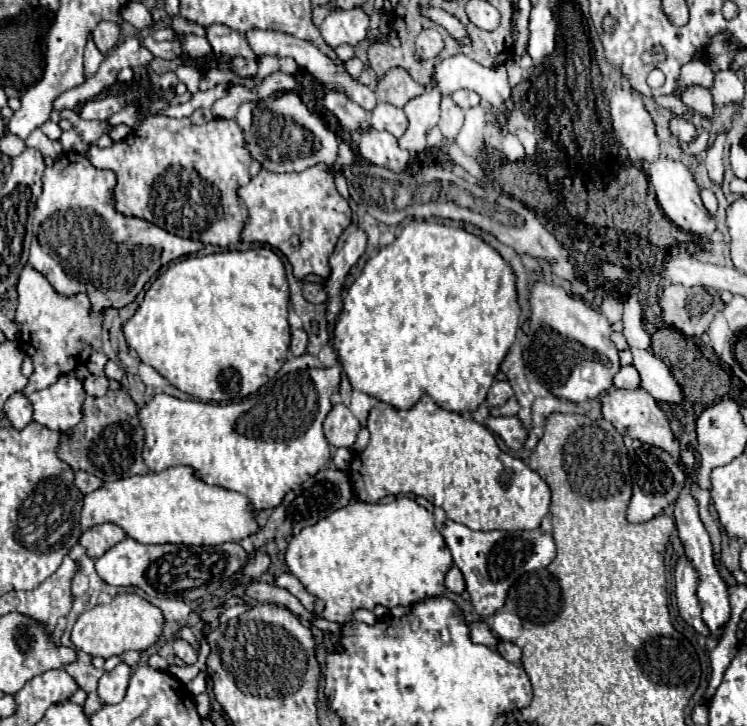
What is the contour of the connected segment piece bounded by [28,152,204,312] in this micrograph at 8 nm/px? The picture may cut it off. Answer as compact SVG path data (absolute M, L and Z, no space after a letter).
M78 152L62 154L52 166L44 172L44 190L36 202L34 212L34 238L30 246L28 262L48 278L54 290L62 296L74 296L78 292L86 292L92 300L92 310L102 312L106 308L122 308L130 304L136 294L144 288L144 284L170 260L182 256L194 256L204 248L202 242L180 238L170 234L142 218L126 218L114 210L112 190L116 184L116 176L110 170L94 168L86 156Z

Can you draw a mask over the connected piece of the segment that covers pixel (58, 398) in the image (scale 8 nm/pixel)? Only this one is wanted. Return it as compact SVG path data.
M62 374L56 384L34 392L28 400L32 402L36 422L54 432L66 432L80 422L84 396L82 382L74 374Z

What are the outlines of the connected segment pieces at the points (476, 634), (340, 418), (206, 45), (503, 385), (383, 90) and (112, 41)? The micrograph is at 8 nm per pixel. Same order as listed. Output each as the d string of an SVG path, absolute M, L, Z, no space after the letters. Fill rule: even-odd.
M478 620L478 622L470 624L470 638L472 638L472 642L484 644L484 646L488 646L492 650L496 650L496 646L498 646L498 638L492 634L486 620Z
M336 404L328 412L324 420L324 434L328 444L332 444L334 448L342 448L342 446L352 448L358 432L360 432L360 424L344 404Z
M184 36L182 50L184 50L184 56L188 58L206 58L212 54L210 42L200 36Z
M494 382L490 392L488 392L488 398L486 398L486 404L488 408L498 408L502 406L510 396L514 396L514 390L508 382Z
M392 68L388 70L388 74L384 78L380 78L378 82L378 98L382 102L388 102L388 104L394 104L398 108L404 108L408 100L424 94L424 86L420 86L418 82L414 82L406 70L402 68Z
M98 22L96 30L92 32L92 38L94 38L98 50L100 50L102 54L106 54L106 52L110 52L110 50L118 44L118 40L120 40L120 26L118 26L116 22Z

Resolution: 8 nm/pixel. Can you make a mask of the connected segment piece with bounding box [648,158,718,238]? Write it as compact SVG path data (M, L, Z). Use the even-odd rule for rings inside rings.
M658 158L656 162L652 162L648 166L648 180L650 184L654 186L656 190L656 200L658 200L658 206L664 210L664 214L684 232L688 234L694 234L694 236L700 236L700 238L706 238L710 236L712 232L718 230L718 222L716 222L716 216L712 216L702 200L700 200L700 188L696 186L694 182L694 174L688 166L684 166L682 162L678 160L666 160L666 158Z

